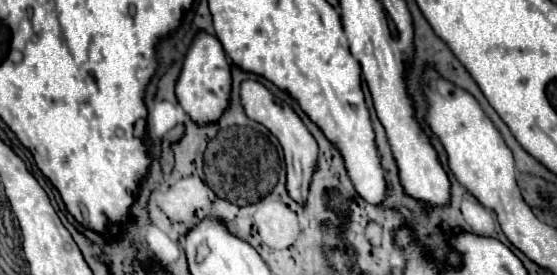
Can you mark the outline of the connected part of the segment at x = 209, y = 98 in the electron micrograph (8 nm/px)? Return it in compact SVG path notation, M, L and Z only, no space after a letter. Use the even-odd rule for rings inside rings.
M197 32L185 54L181 74L175 84L177 102L197 124L209 124L209 122L219 120L219 116L227 108L229 90L231 90L231 70L225 60L223 46L213 34Z

